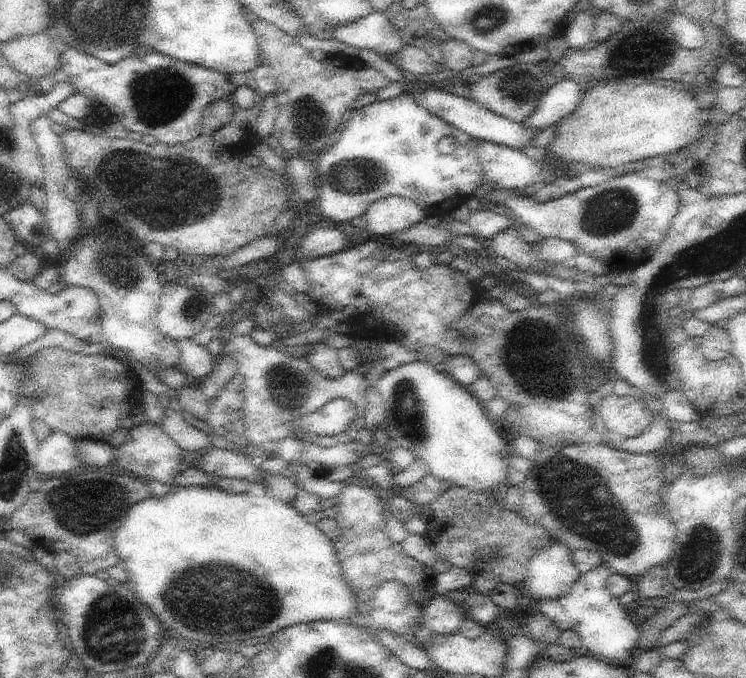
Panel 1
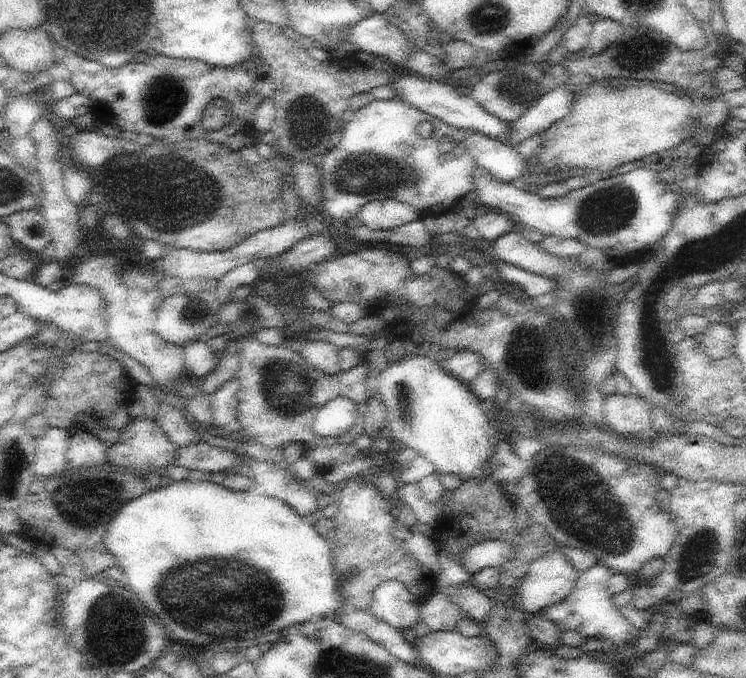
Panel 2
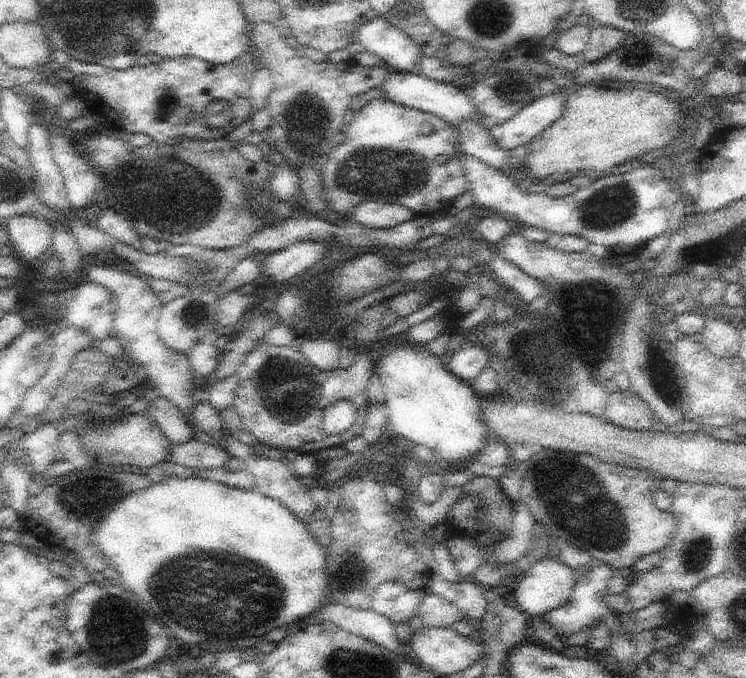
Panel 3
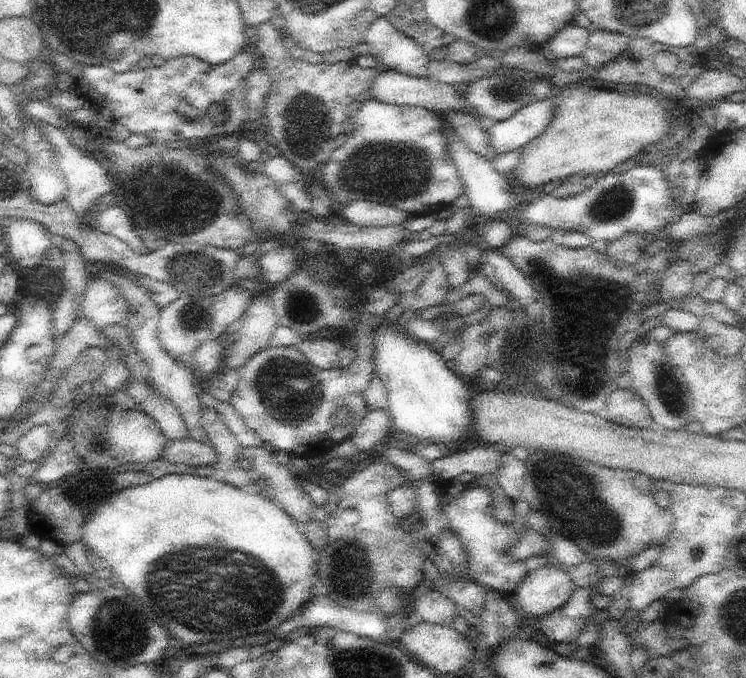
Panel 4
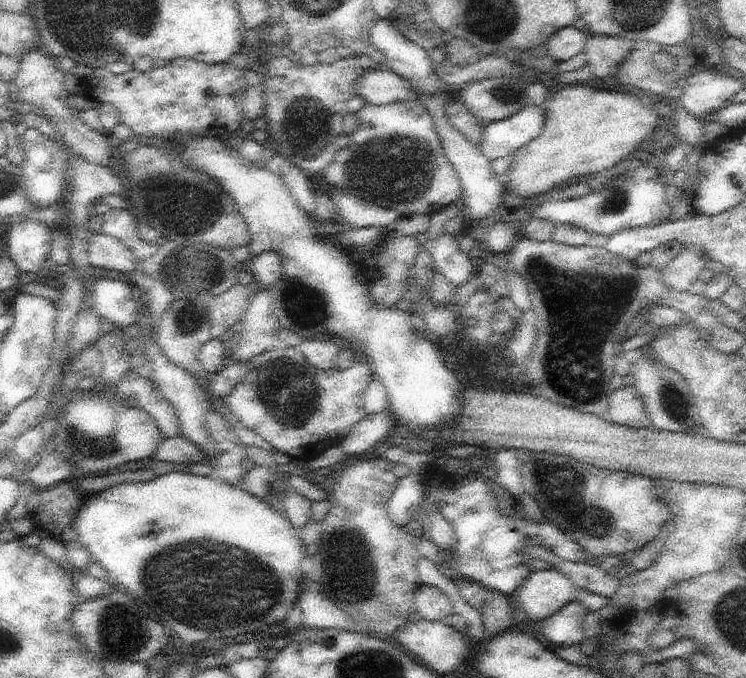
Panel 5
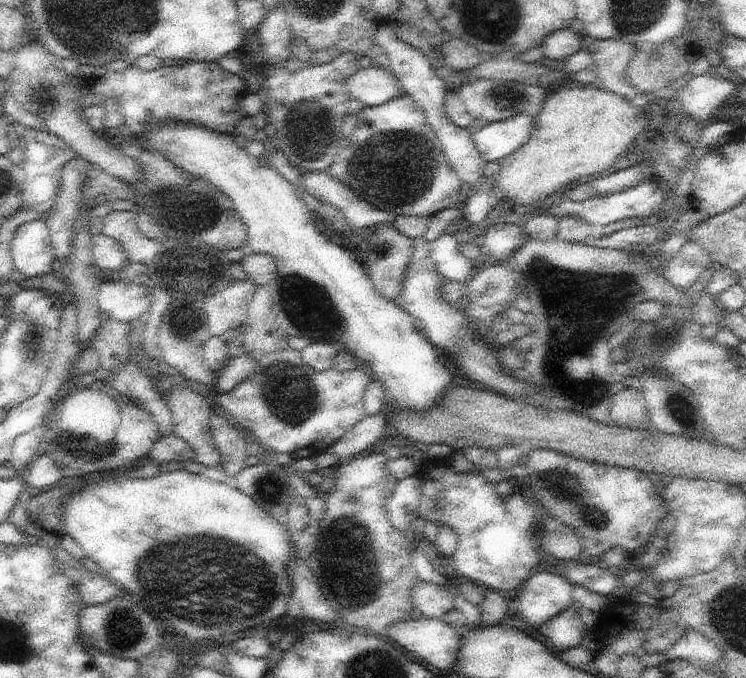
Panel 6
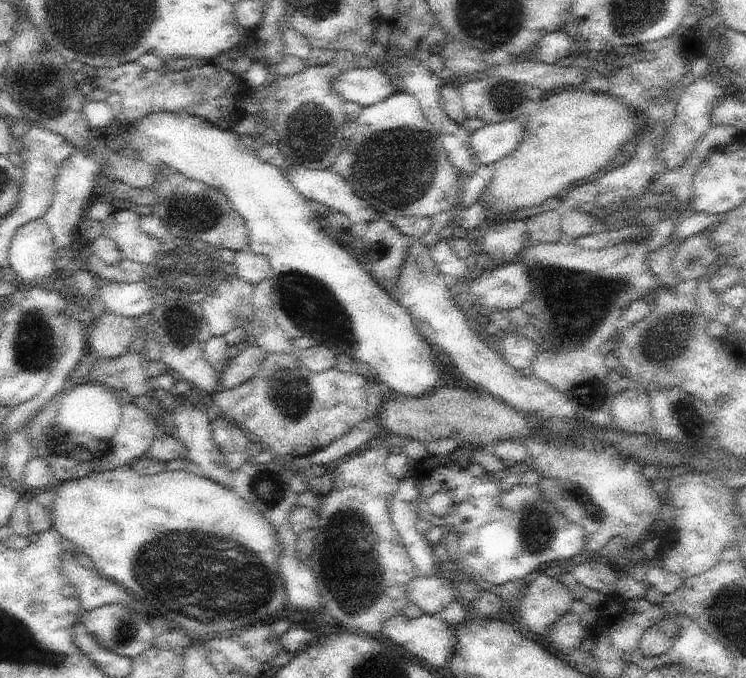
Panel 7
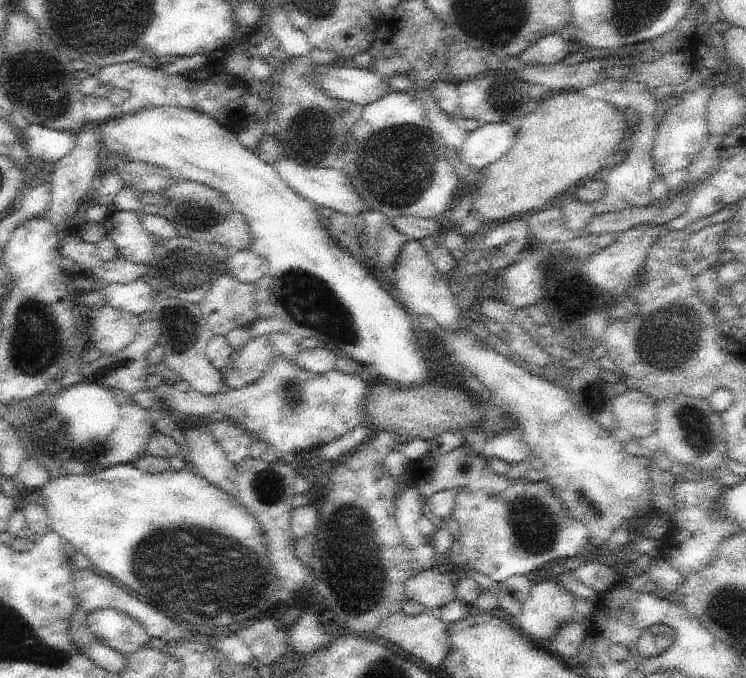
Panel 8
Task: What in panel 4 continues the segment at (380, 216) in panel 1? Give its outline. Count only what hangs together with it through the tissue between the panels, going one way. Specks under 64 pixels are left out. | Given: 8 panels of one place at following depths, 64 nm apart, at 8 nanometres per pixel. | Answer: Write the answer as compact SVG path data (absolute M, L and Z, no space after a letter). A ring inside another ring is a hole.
M350 200L341 207L342 220L354 226L362 227L390 227L402 225L408 218L408 212L394 208L392 205L379 202Z

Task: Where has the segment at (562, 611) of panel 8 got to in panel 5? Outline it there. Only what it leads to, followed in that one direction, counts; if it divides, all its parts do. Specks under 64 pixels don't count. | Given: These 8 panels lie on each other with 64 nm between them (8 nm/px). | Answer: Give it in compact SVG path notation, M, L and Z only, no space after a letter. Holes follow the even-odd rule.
M558 570L528 571L516 593L524 611L534 621L546 620L575 598L577 586Z

